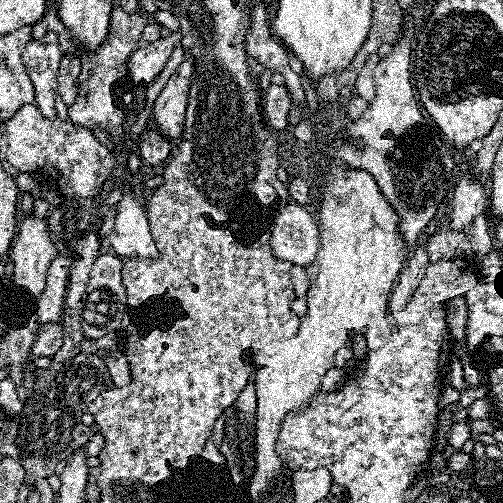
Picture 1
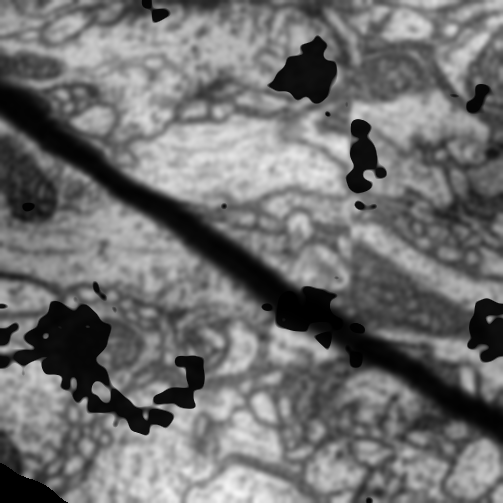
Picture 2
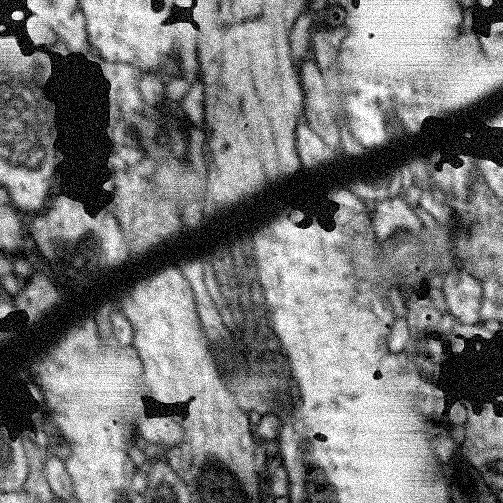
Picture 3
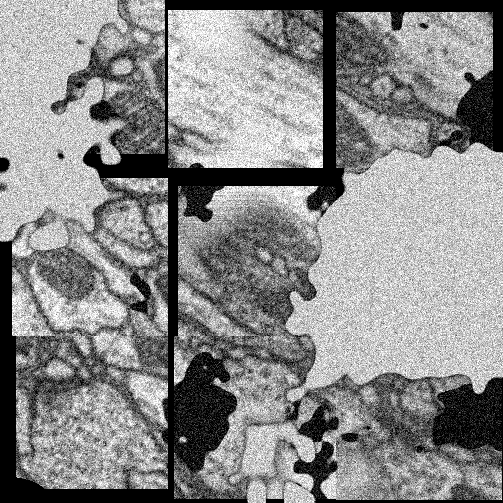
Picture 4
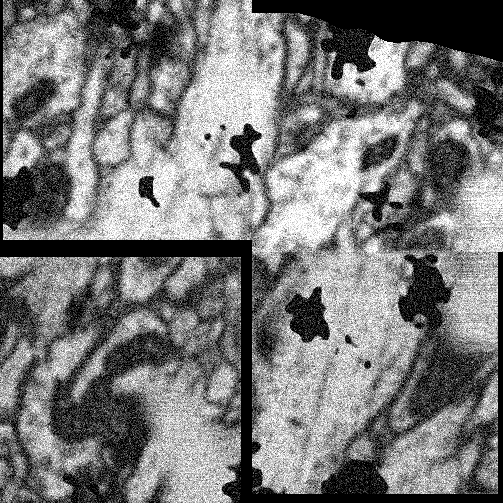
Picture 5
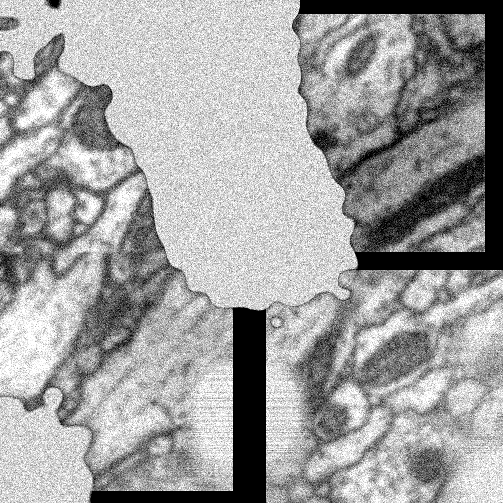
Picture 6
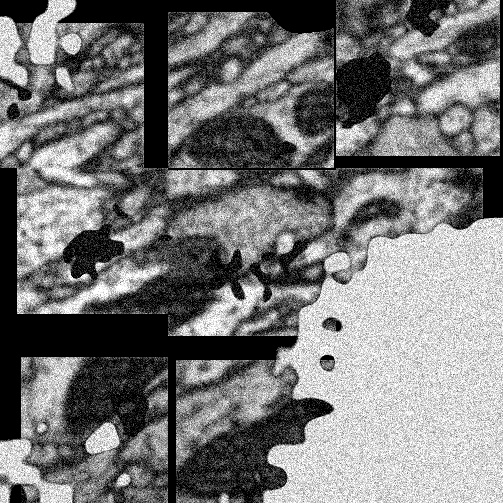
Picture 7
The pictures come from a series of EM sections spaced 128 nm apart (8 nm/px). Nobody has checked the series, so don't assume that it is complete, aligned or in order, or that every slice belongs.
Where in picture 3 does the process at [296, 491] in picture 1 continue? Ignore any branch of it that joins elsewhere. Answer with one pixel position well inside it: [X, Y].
[159, 428]

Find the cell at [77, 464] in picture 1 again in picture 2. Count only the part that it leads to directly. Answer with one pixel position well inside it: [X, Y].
[12, 296]

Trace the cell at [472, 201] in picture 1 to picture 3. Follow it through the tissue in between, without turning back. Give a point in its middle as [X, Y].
[5, 230]

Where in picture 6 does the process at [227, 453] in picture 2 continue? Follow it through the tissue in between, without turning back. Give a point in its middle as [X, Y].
[462, 399]

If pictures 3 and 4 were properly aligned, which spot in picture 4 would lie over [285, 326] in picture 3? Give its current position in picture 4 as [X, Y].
[218, 466]

